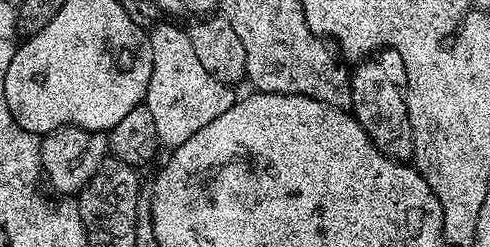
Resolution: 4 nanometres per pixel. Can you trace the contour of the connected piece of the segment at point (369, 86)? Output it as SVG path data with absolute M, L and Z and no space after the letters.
M361 60L351 70L352 108L350 112L356 118L356 122L364 128L366 135L370 135L378 151L382 151L395 161L411 162L414 151L414 131L410 127L405 90L401 82L400 85L396 82L390 62L368 60Z

